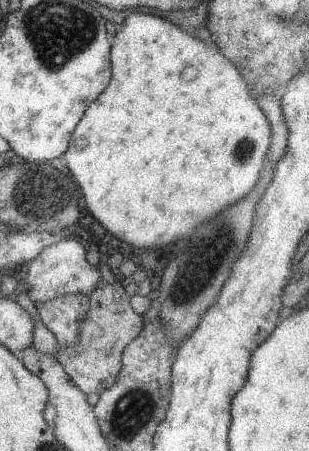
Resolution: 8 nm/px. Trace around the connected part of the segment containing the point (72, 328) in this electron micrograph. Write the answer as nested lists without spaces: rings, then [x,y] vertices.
[[[63,295],[63,297],[55,297],[51,301],[45,301],[45,303],[37,303],[34,307],[39,314],[42,324],[54,335],[61,347],[75,345],[75,341],[79,337],[79,321],[83,321],[83,317],[85,317],[85,313],[87,313],[87,308],[89,307],[86,295]]]

